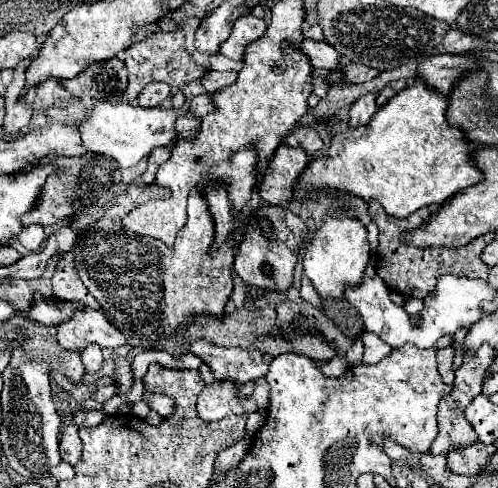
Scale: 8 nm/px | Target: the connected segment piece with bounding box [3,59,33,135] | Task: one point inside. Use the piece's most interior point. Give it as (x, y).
(18, 114)

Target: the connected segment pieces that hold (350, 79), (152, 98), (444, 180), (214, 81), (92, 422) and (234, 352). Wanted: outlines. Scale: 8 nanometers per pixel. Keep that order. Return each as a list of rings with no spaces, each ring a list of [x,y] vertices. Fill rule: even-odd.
[[[349,63],[349,65],[343,67],[343,75],[345,75],[347,83],[365,83],[365,81],[371,81],[373,77],[377,77],[379,71],[375,71],[371,67]]]
[[[151,83],[139,93],[137,101],[141,107],[159,107],[169,97],[169,93],[171,93],[171,87],[167,83]]]
[[[415,79],[407,89],[391,97],[367,125],[349,127],[333,137],[327,155],[311,161],[293,187],[293,201],[303,203],[311,195],[343,191],[371,203],[377,201],[391,217],[409,217],[417,209],[441,205],[455,193],[481,181],[481,173],[469,161],[471,147],[465,135],[445,121],[447,97]]]
[[[207,71],[201,77],[201,83],[209,93],[215,93],[221,87],[231,85],[235,79],[237,79],[237,71]]]
[[[79,411],[73,419],[79,427],[95,427],[105,419],[105,413],[101,413],[101,411]]]
[[[203,339],[191,343],[189,351],[197,353],[207,363],[217,379],[235,379],[237,383],[265,377],[271,355],[261,351],[247,351],[239,347],[217,347]]]

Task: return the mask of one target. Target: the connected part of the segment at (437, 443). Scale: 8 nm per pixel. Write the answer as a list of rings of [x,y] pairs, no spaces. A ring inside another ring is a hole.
[[[443,397],[439,405],[439,435],[431,445],[431,455],[447,455],[449,451],[455,451],[455,447],[465,447],[477,441],[475,429],[463,415],[453,415],[449,409],[451,397]]]

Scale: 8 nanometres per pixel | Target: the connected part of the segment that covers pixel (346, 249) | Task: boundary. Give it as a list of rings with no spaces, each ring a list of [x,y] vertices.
[[[331,207],[327,219],[323,221],[323,225],[315,233],[303,255],[305,275],[311,279],[319,297],[343,299],[349,287],[355,287],[363,281],[367,263],[369,263],[369,243],[365,225],[357,221],[351,211]]]

